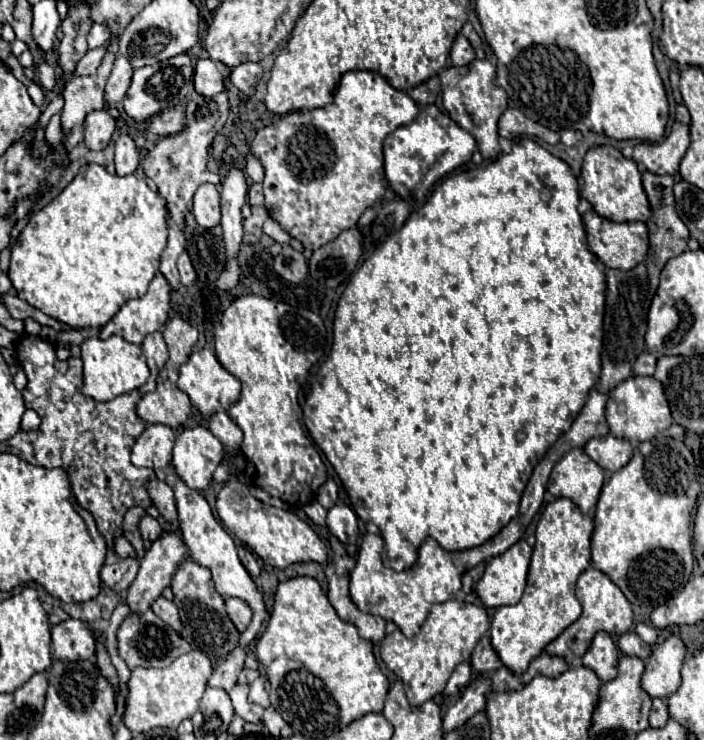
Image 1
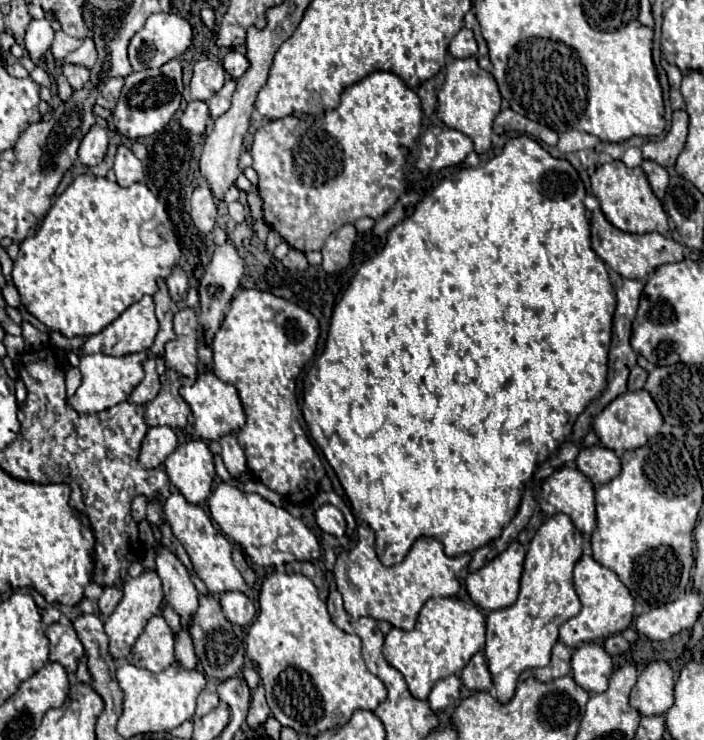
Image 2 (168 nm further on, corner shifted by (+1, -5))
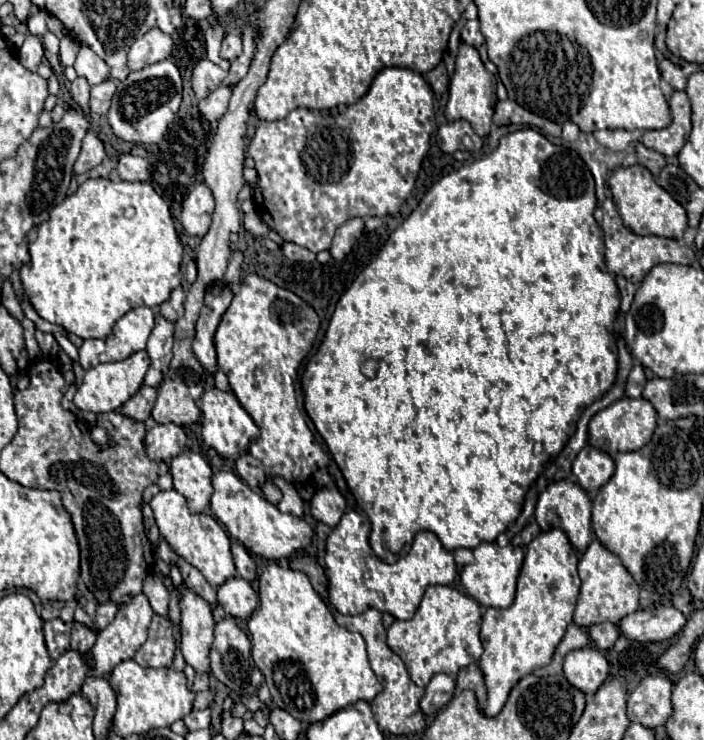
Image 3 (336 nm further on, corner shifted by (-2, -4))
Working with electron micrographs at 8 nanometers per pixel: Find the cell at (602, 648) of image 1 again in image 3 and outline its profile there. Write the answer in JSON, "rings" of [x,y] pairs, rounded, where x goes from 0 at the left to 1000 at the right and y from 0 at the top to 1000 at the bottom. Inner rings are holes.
{"rings":[[[828,874],[805,882],[800,909],[814,928],[825,931],[834,942],[839,942],[862,918],[865,896],[845,874]]]}

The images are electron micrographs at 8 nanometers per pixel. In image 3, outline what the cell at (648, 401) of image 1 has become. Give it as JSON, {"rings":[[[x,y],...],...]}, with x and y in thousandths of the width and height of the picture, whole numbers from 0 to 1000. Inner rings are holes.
{"rings":[[[885,536],[885,539],[874,542],[871,547],[865,547],[862,553],[851,555],[839,566],[837,599],[854,609],[862,609],[865,615],[876,615],[879,609],[905,609],[908,604],[913,604],[925,596],[930,577],[933,577],[933,555],[919,539]]]}

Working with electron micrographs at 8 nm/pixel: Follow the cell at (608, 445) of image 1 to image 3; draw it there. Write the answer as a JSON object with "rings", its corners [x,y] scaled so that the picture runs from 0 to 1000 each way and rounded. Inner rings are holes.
{"rings":[[[831,601],[814,623],[814,639],[820,645],[820,653],[842,672],[851,658],[859,655],[874,639],[874,626],[859,609]]]}

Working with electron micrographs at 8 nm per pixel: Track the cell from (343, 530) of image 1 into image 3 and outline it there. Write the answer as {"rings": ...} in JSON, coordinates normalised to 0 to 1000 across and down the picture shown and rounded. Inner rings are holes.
{"rings":[[[456,661],[445,669],[442,674],[442,696],[467,709],[476,712],[482,709],[482,701],[490,693],[490,674],[484,672],[482,664],[470,664],[470,661]]]}

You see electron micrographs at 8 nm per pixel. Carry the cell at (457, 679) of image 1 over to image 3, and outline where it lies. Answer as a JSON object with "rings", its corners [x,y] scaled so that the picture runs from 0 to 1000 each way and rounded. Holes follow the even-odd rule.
{"rings":[[[626,909],[612,918],[612,923],[604,928],[604,942],[598,945],[598,961],[607,966],[609,974],[643,945],[646,931],[649,926],[641,912]]]}

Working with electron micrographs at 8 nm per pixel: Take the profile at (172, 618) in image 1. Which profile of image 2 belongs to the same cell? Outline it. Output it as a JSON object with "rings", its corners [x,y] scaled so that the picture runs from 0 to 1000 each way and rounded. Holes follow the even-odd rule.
{"rings":[[[267,854],[253,857],[250,892],[256,892],[261,905],[278,905],[278,900],[281,900],[281,886],[276,881],[276,870],[273,870],[273,862],[267,859]]]}

